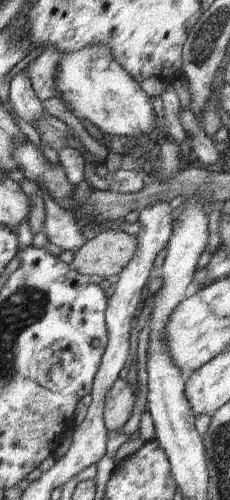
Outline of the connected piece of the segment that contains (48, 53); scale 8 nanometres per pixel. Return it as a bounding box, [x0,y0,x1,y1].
[27,46,63,102]

